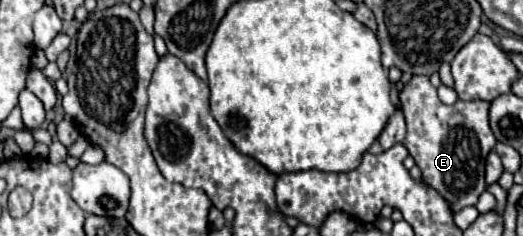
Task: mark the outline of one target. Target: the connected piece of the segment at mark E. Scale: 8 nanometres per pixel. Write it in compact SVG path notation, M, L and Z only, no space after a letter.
M412 76L400 94L400 102L408 128L402 144L420 166L424 182L436 188L448 200L452 210L476 206L478 196L486 190L486 156L496 144L488 124L490 102L456 100L452 106L446 106L438 100L436 88L426 76Z

